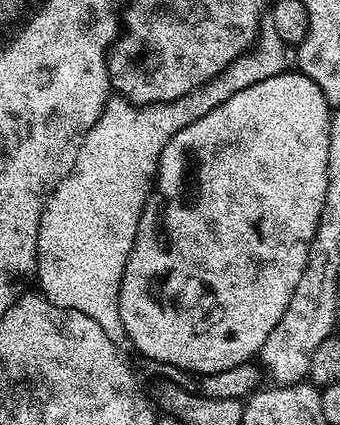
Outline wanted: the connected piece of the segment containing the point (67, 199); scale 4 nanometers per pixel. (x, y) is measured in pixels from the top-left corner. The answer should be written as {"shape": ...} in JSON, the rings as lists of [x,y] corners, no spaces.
{"shape":[[[265,16],[260,20],[256,43],[242,56],[235,58],[225,70],[218,72],[218,76],[194,88],[194,92],[188,92],[178,100],[149,106],[135,106],[133,102],[127,102],[119,96],[109,97],[104,111],[90,132],[84,135],[74,168],[48,197],[42,212],[36,245],[35,281],[40,282],[39,293],[58,308],[70,308],[74,312],[82,312],[82,316],[90,316],[90,320],[94,320],[94,324],[98,324],[98,328],[102,328],[102,332],[106,332],[112,342],[123,343],[126,335],[120,311],[120,285],[126,272],[126,260],[130,260],[130,252],[134,248],[140,217],[154,190],[162,148],[166,148],[166,144],[179,130],[194,124],[194,120],[202,120],[202,116],[206,116],[206,112],[214,112],[218,104],[226,104],[234,92],[242,92],[242,88],[250,88],[250,84],[258,84],[258,80],[270,80],[270,76],[285,73],[289,66],[286,62],[286,44],[282,36],[278,36],[272,17]]]}

